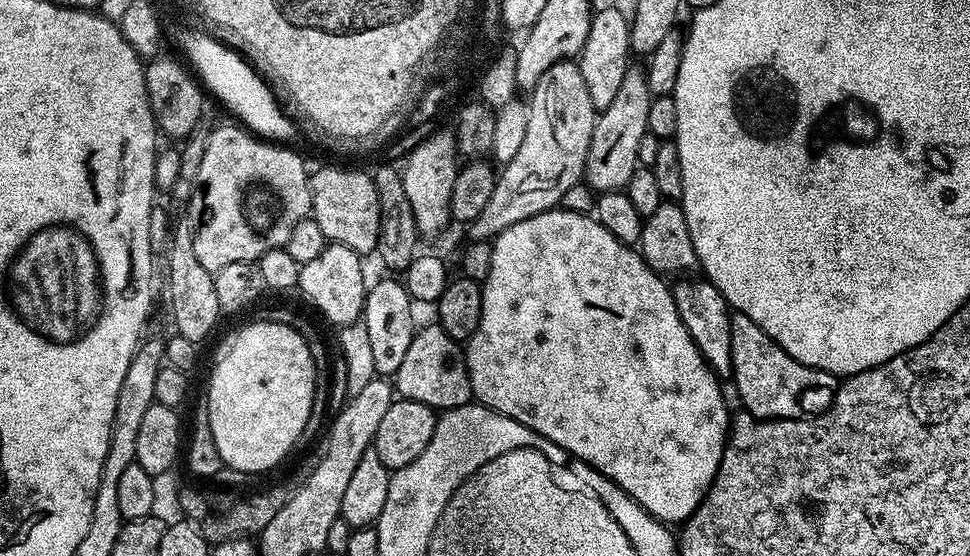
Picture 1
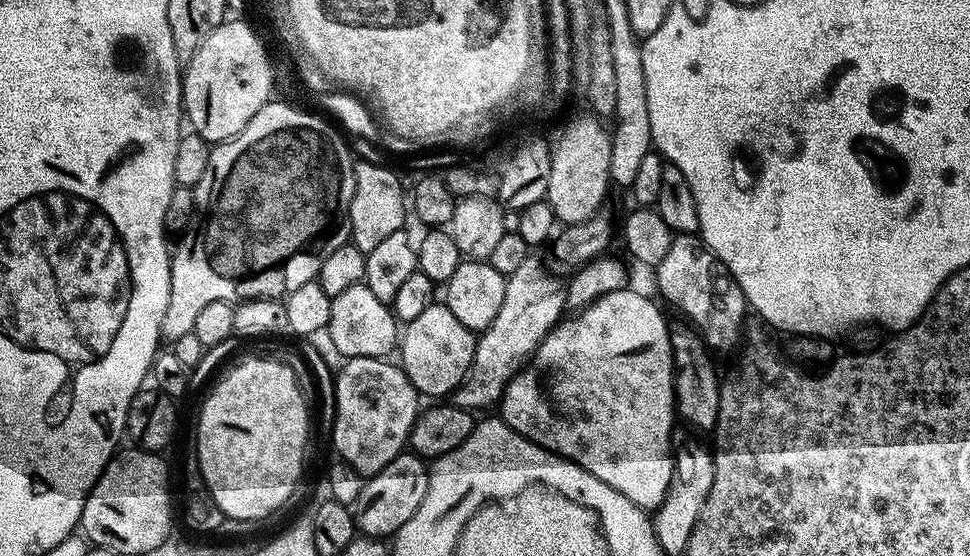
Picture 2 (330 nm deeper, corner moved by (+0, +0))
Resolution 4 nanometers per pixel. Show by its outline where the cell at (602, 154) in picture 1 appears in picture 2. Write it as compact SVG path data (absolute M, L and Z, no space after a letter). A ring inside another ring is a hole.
M529 254L526 262L506 278L506 294L502 307L490 322L487 330L479 333L468 376L452 393L450 400L458 408L477 410L497 403L504 395L506 386L531 360L538 346L549 332L560 323L568 308L568 294L563 279L551 276L540 265L536 254Z

